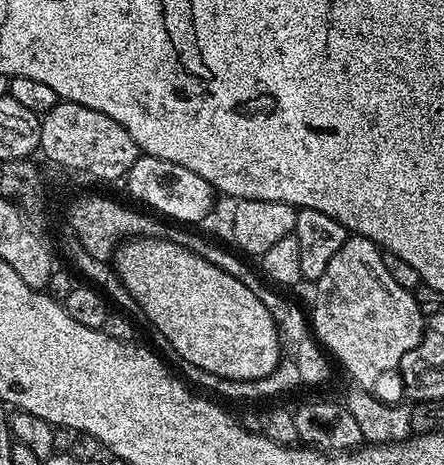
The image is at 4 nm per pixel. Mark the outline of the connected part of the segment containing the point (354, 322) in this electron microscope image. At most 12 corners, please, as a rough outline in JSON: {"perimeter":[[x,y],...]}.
{"perimeter":[[371,239],[315,282],[312,331],[366,389],[425,336]]}

